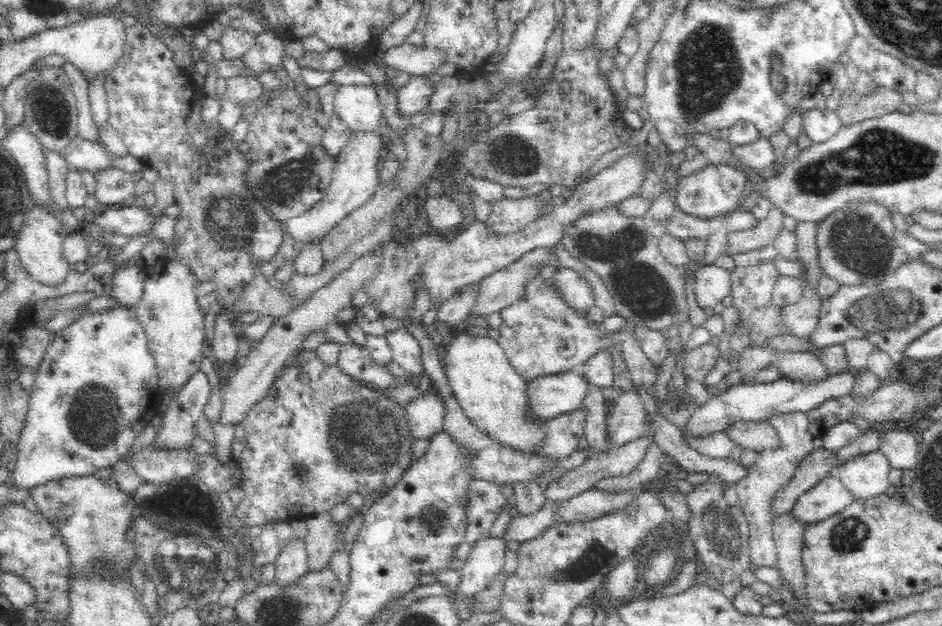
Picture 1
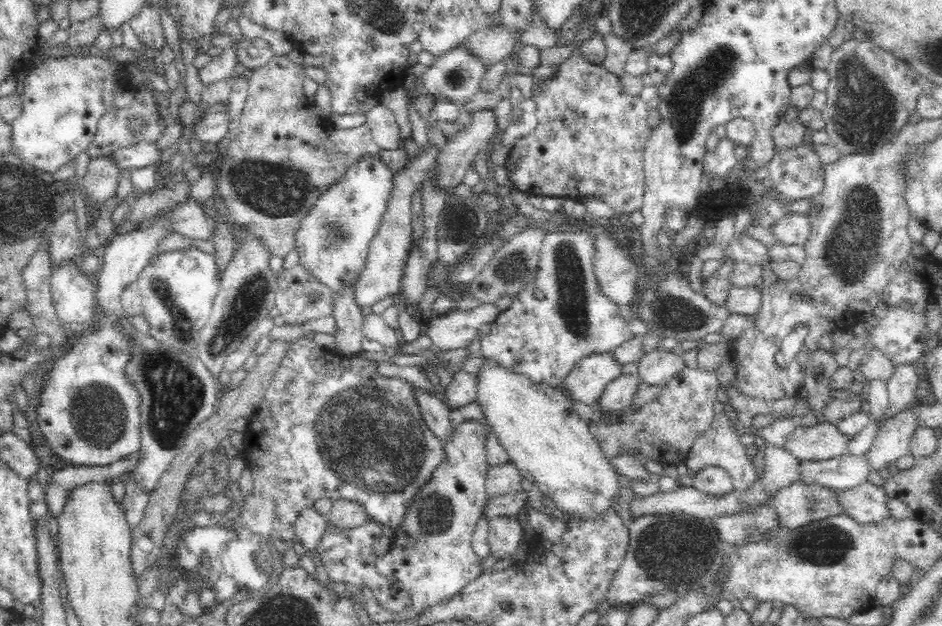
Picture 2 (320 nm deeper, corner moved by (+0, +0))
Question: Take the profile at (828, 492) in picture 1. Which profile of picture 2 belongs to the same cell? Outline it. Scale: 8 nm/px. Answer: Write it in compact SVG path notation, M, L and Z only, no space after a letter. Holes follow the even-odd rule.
M867 480L852 488L832 489L834 499L844 515L860 523L880 521L891 513L886 507L883 487Z

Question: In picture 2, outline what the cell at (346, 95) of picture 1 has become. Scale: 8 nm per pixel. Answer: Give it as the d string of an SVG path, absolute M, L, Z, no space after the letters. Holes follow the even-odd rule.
M381 102L364 112L364 115L366 116L364 124L370 129L371 137L379 148L397 149L401 140L394 114Z

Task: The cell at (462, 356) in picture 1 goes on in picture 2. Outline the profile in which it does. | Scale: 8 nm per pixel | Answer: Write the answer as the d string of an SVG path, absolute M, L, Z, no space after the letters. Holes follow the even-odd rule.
M483 355L474 379L474 402L480 406L498 444L506 450L508 462L520 471L522 478L551 496L564 513L594 517L612 507L617 472L602 455L589 425L576 413L564 391L542 381L535 383L525 374Z

